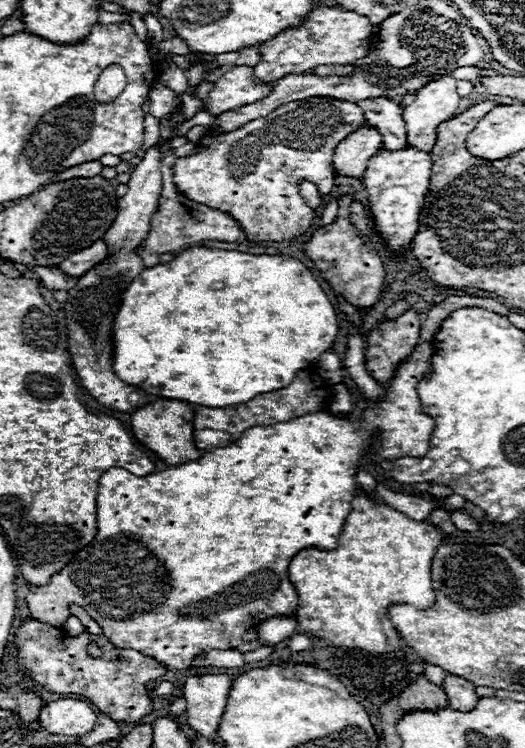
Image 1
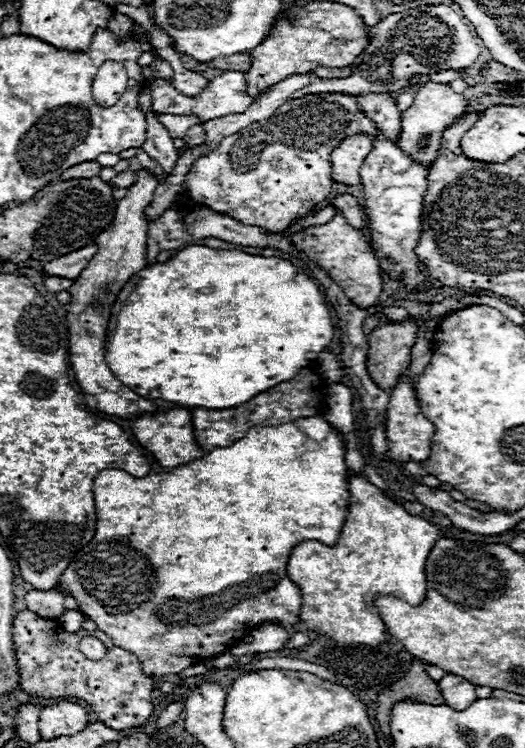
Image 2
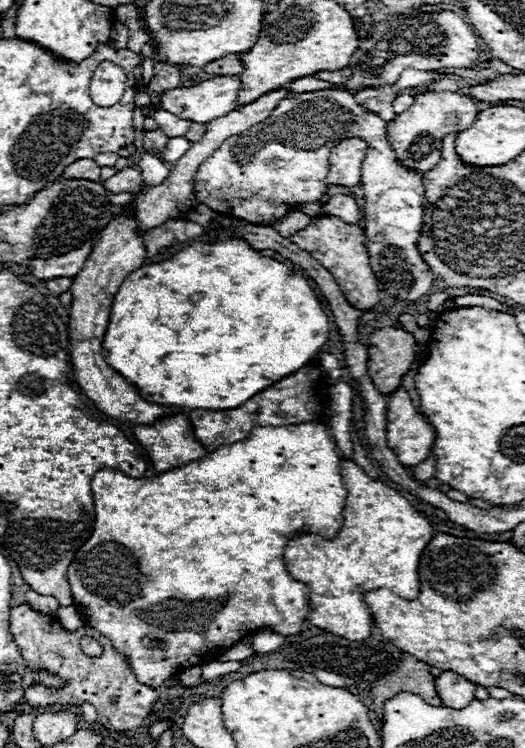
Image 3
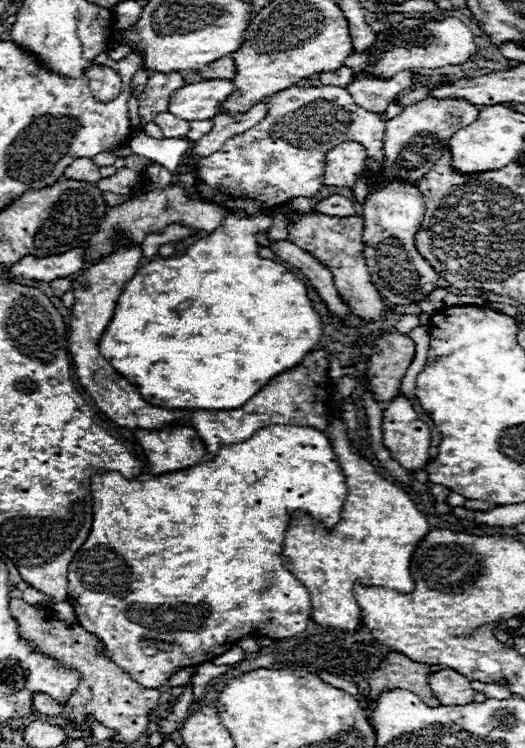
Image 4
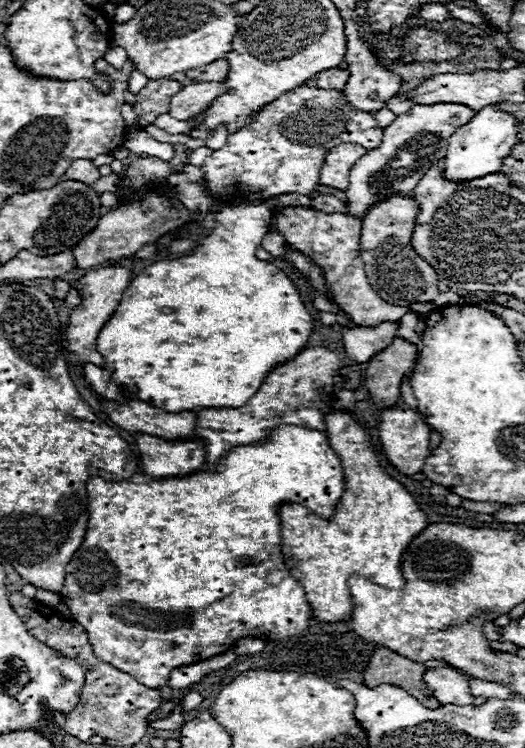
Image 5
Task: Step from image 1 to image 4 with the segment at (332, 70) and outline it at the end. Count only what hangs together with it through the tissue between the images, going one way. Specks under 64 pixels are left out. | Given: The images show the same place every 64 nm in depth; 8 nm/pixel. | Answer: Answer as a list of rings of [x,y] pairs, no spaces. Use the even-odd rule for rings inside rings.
[[[342,66],[336,72],[320,72],[318,74],[318,78],[324,86],[342,86],[342,88],[346,88],[352,82],[352,76],[354,76],[352,68],[348,68],[348,66]]]

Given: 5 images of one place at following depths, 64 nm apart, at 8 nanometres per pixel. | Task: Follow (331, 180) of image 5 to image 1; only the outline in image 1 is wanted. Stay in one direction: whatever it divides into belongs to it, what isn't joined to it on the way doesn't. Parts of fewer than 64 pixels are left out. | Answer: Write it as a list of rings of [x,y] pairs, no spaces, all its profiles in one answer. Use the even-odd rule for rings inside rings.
[[[364,124],[340,142],[334,152],[334,168],[338,174],[358,178],[364,174],[368,160],[376,156],[378,150],[382,150],[382,134],[376,126]]]

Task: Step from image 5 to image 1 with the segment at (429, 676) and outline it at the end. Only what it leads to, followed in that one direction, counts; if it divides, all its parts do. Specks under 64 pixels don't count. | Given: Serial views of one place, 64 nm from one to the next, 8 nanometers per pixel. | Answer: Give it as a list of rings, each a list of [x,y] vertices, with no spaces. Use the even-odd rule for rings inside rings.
[[[448,674],[446,680],[444,680],[444,692],[448,696],[448,702],[450,702],[450,708],[454,710],[460,710],[460,712],[468,712],[474,708],[474,704],[478,704],[478,696],[474,692],[474,684],[460,678],[460,676],[452,676]]]

